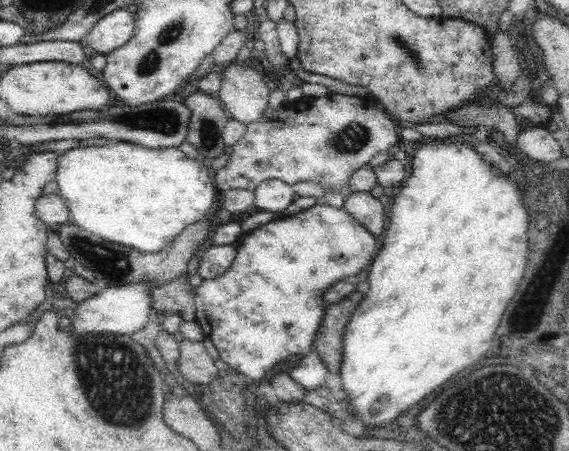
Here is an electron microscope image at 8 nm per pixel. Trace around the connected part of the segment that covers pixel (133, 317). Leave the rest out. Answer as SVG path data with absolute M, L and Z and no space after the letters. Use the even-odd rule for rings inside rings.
M153 281L110 286L98 295L81 302L72 313L72 330L77 335L131 335L147 323L150 305L153 304Z

